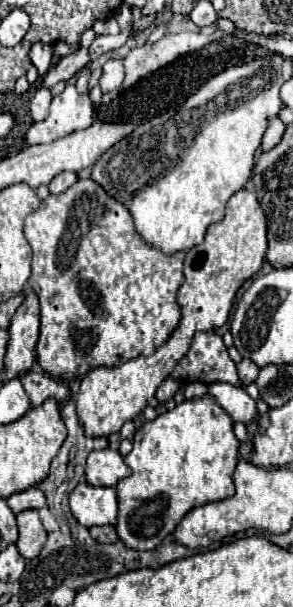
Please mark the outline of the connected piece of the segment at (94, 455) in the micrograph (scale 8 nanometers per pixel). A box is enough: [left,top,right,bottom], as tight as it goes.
[85,450,131,486]

